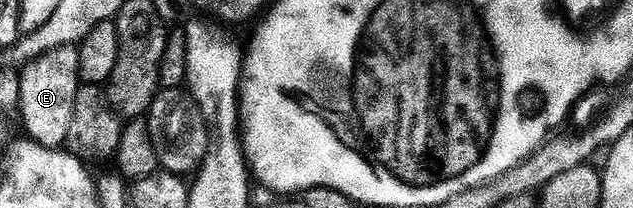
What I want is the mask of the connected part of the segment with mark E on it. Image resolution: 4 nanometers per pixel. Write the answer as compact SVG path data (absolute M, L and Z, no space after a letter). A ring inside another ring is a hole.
M69 38L69 42L53 42L53 46L45 46L45 50L39 51L29 60L27 71L23 70L20 75L19 111L25 120L26 135L40 146L58 149L68 141L74 104L81 89L81 43L80 38Z

